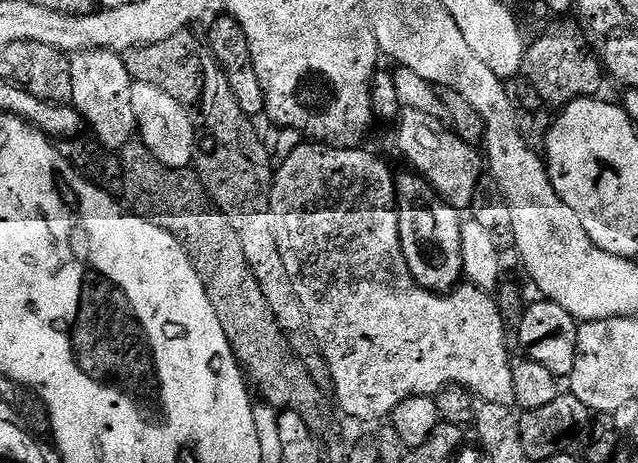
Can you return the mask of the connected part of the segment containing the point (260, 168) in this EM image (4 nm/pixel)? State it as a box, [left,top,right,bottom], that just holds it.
[126,31,306,330]

